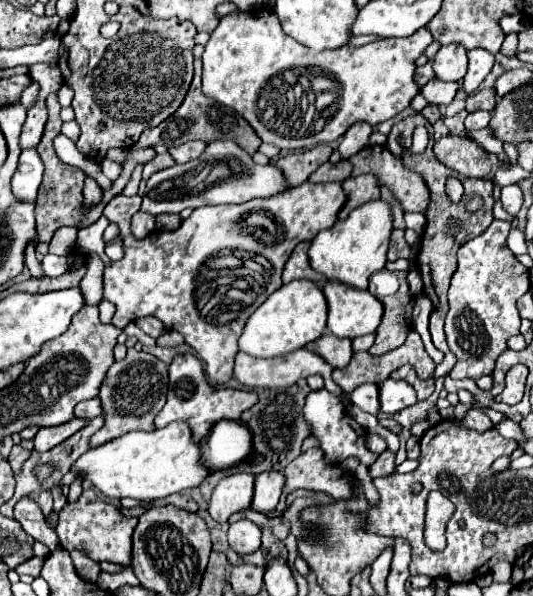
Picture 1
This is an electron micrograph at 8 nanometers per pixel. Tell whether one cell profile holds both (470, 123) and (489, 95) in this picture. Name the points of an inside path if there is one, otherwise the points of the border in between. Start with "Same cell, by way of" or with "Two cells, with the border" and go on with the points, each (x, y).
Two cells, with the border (468, 113), (474, 113), (478, 110), (487, 110), (492, 112)

